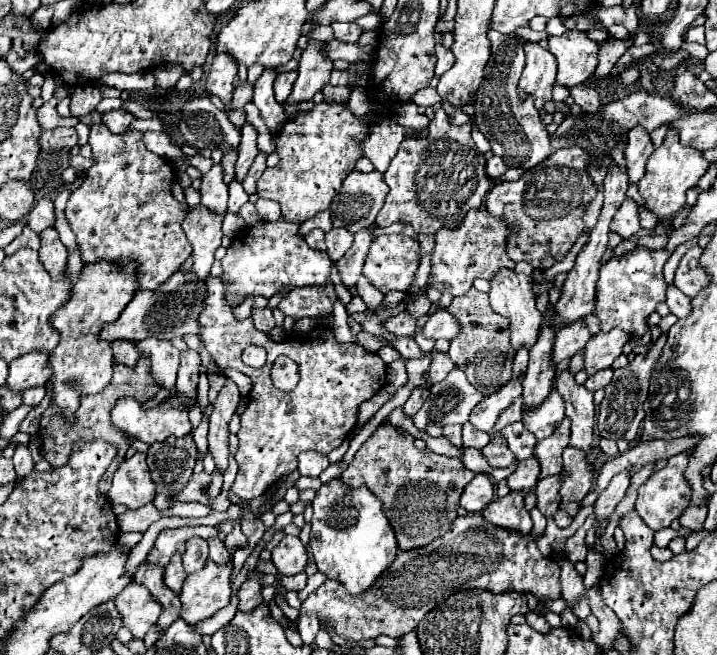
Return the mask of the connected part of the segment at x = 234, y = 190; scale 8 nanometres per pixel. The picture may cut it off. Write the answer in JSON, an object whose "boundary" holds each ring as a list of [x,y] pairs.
{"boundary":[[[232,181],[232,183],[228,185],[228,189],[230,189],[228,209],[230,209],[230,211],[234,211],[234,213],[238,213],[238,211],[240,211],[240,207],[248,201],[248,195],[246,195],[246,191],[242,189],[242,185],[240,185],[238,181]]]}

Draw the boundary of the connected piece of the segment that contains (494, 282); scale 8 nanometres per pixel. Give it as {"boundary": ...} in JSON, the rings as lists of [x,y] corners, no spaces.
{"boundary":[[[502,269],[498,271],[498,275],[494,275],[494,279],[490,279],[490,305],[496,313],[504,315],[510,319],[510,329],[512,329],[512,345],[514,349],[518,349],[520,345],[528,345],[532,347],[534,341],[538,339],[538,329],[540,329],[540,323],[542,323],[542,313],[538,313],[536,309],[536,299],[534,299],[534,293],[530,291],[530,275],[516,275],[514,269]]]}

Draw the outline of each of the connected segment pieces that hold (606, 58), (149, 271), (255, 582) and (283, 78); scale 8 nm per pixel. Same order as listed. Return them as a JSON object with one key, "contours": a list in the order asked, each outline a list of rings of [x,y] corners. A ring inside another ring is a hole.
{"contours":[[[[628,37],[626,41],[610,39],[608,43],[604,43],[604,47],[600,47],[600,51],[598,51],[598,67],[596,67],[596,71],[594,71],[594,77],[598,77],[598,79],[606,77],[606,75],[612,71],[614,63],[618,61],[618,57],[620,57],[628,47],[632,47],[632,37]]],[[[92,125],[88,143],[92,147],[94,165],[90,167],[90,171],[86,171],[86,179],[82,181],[82,185],[70,193],[70,199],[64,209],[70,229],[76,235],[82,263],[90,265],[102,259],[118,265],[138,263],[138,287],[158,289],[170,275],[180,269],[180,265],[192,253],[192,247],[182,231],[182,221],[188,213],[188,205],[176,201],[176,197],[172,195],[172,185],[178,181],[178,171],[170,159],[164,159],[146,149],[142,141],[142,131],[132,129],[114,135],[102,125]]],[[[254,577],[250,581],[244,581],[238,589],[238,611],[250,611],[252,607],[262,603],[262,595],[260,595],[260,577]]],[[[288,71],[288,73],[280,73],[278,79],[274,81],[274,93],[276,93],[276,101],[284,103],[286,97],[290,95],[290,89],[294,85],[294,79],[298,77],[296,71]]]]}

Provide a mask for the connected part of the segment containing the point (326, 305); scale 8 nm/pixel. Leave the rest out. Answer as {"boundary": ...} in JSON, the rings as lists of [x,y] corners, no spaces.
{"boundary":[[[328,281],[324,287],[318,285],[296,287],[280,301],[278,309],[292,319],[302,319],[302,317],[316,319],[316,317],[330,315],[334,301],[336,301],[334,283]]]}

